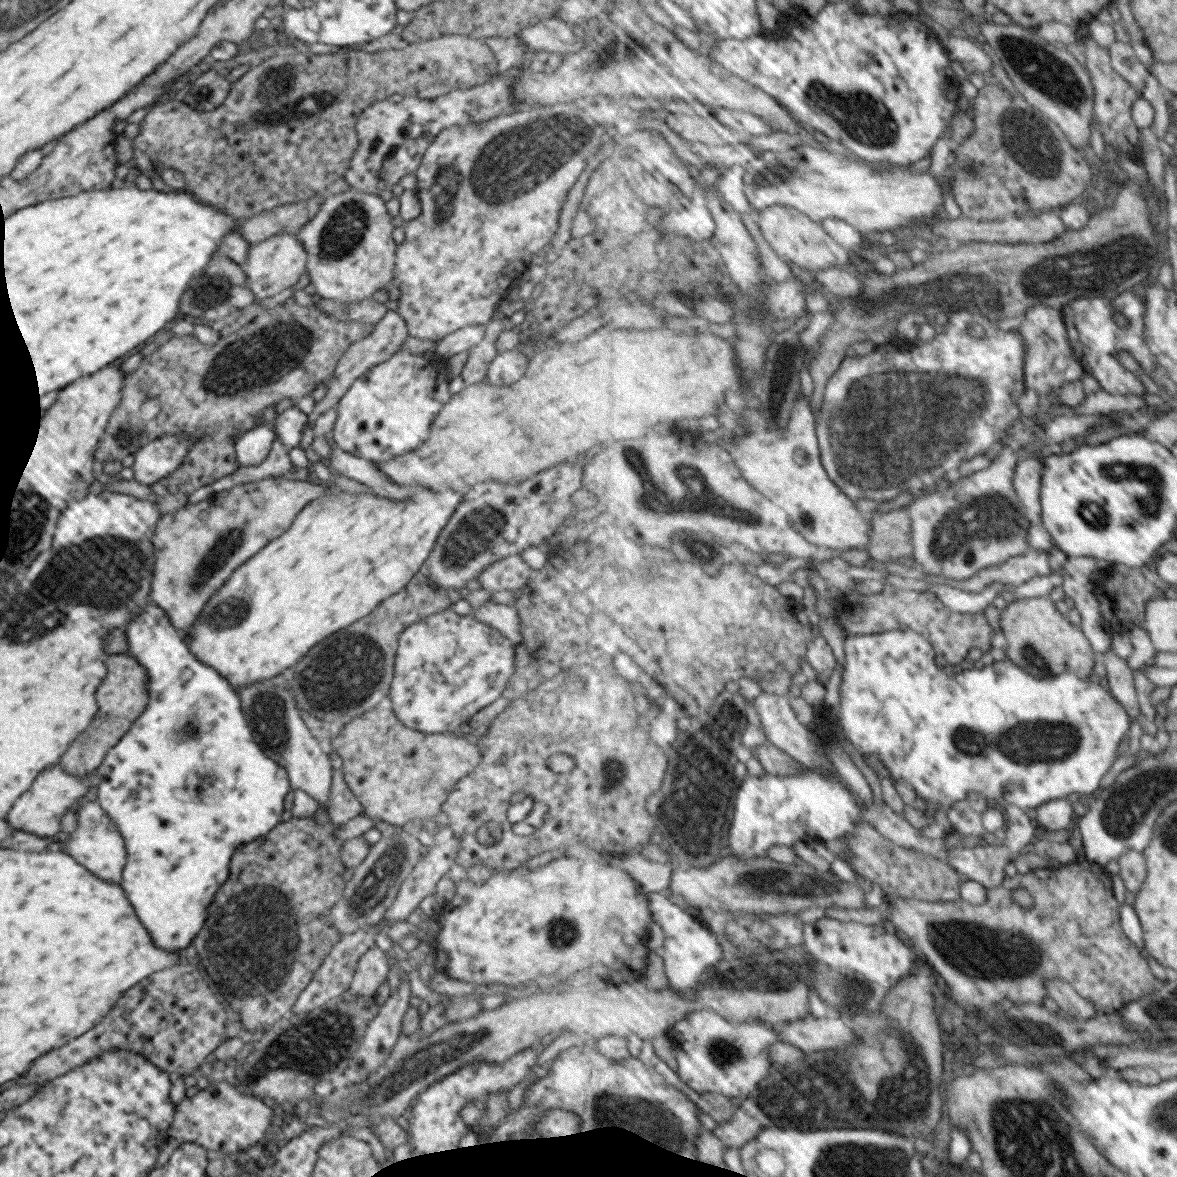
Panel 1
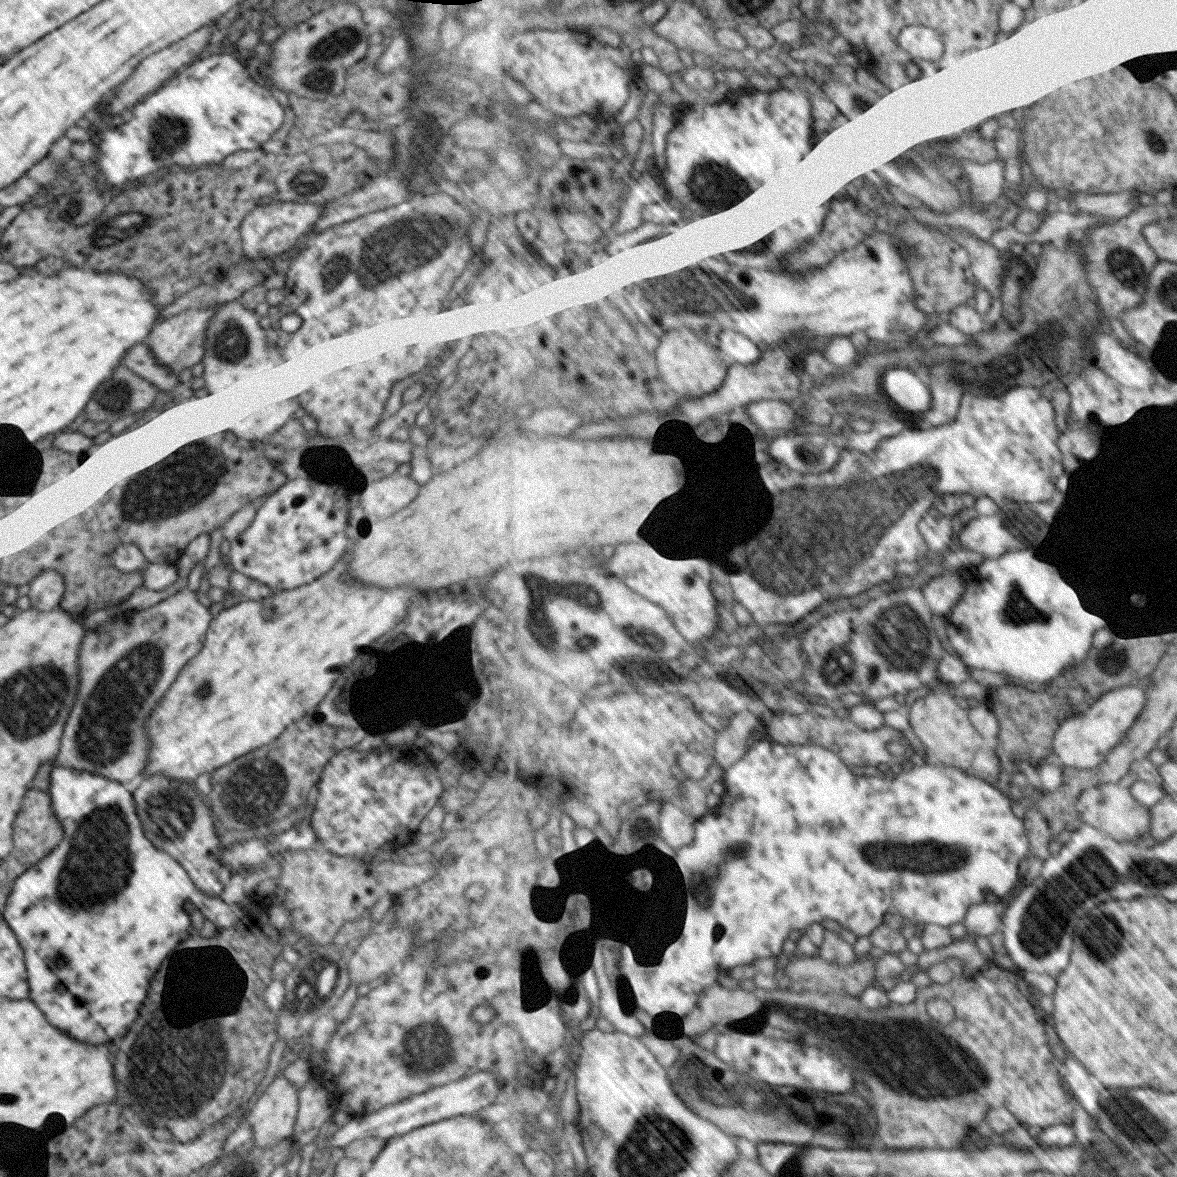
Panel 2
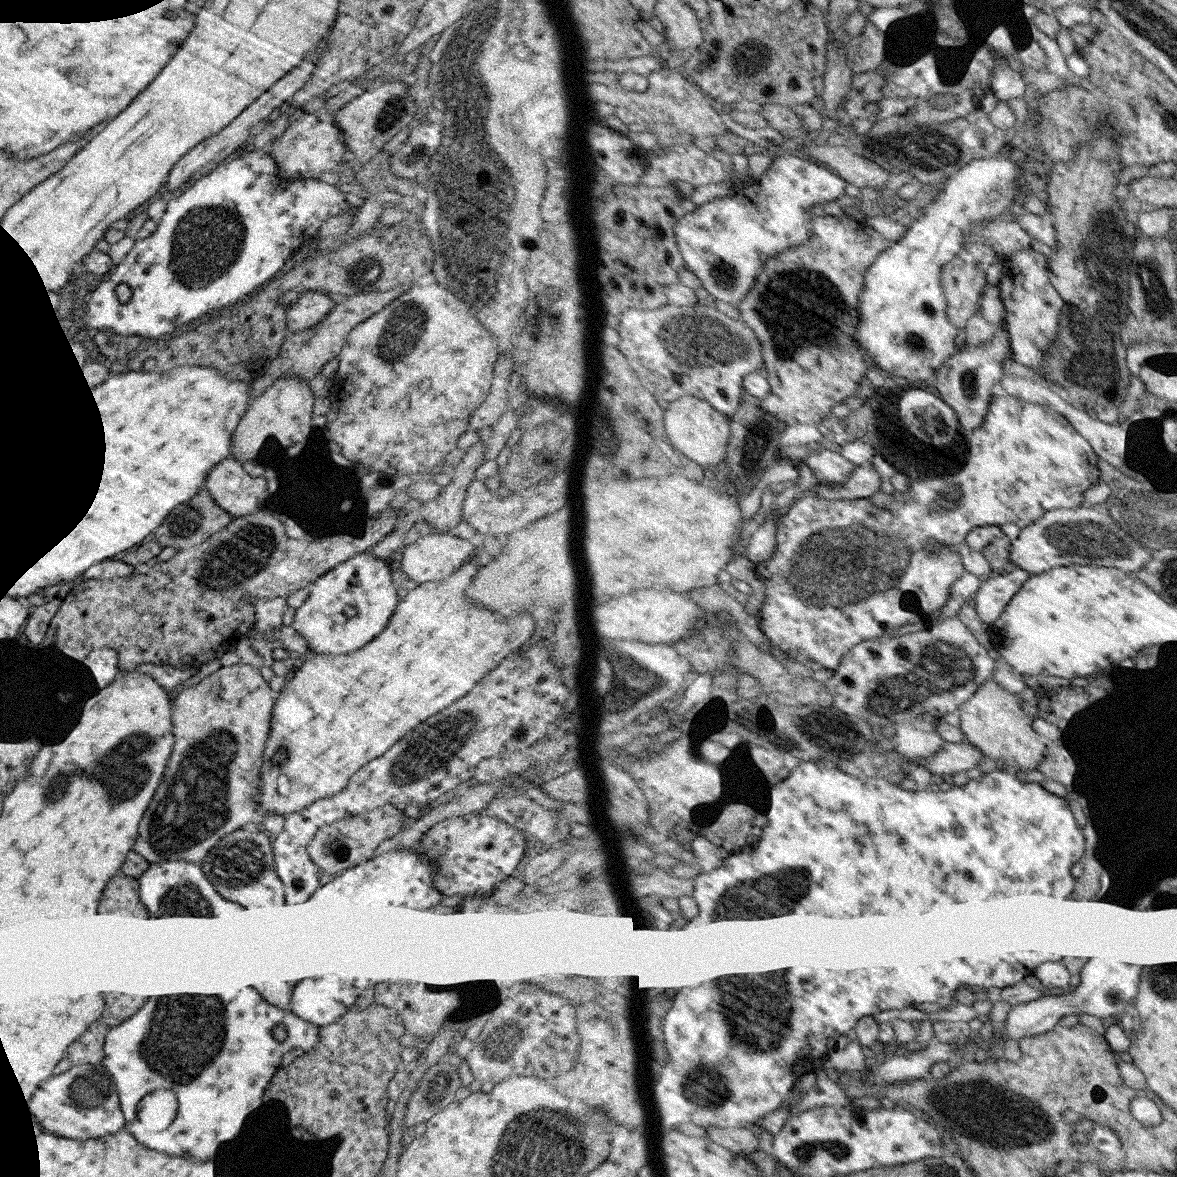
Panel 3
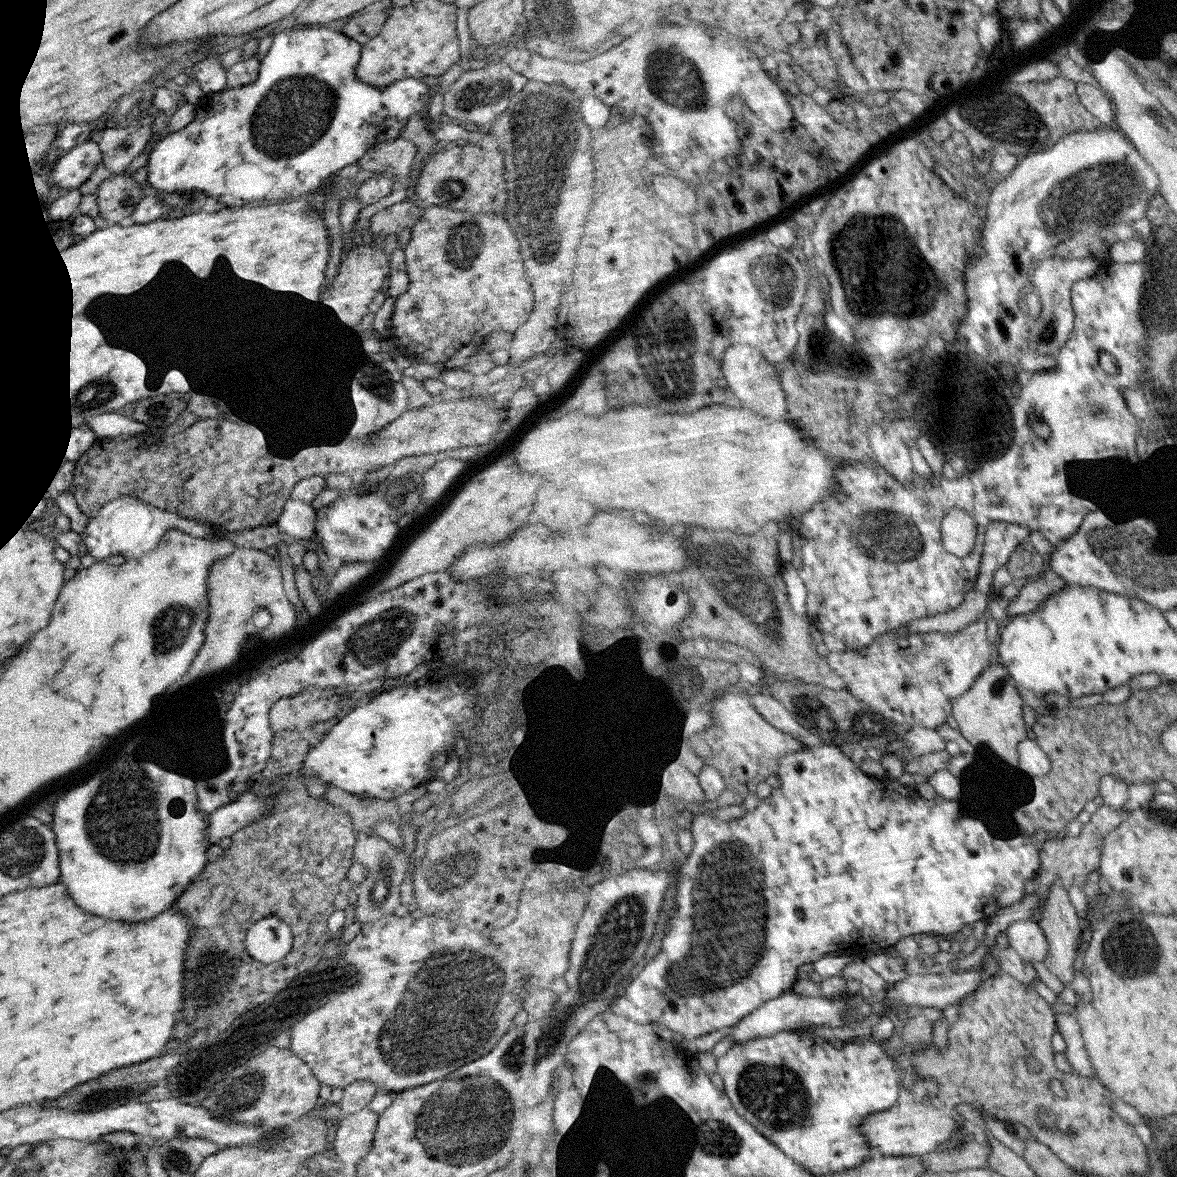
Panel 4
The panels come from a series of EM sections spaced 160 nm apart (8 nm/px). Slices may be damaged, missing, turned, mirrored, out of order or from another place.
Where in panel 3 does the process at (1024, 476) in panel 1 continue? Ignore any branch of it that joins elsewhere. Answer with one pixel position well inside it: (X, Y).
(997, 592)

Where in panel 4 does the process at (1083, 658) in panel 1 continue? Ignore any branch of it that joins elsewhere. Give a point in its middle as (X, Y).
(991, 718)

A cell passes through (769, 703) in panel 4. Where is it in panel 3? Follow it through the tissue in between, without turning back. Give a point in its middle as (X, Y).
(775, 767)

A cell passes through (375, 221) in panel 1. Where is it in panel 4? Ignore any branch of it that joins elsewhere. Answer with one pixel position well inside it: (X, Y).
(368, 393)

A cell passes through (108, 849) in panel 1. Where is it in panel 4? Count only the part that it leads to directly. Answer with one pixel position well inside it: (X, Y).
(20, 852)

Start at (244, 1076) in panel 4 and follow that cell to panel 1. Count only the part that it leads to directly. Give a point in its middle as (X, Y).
(371, 971)

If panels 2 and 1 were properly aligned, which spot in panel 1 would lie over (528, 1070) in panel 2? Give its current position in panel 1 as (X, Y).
(611, 949)

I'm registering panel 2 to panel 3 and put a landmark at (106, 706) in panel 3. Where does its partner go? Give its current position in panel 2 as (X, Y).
(41, 627)

